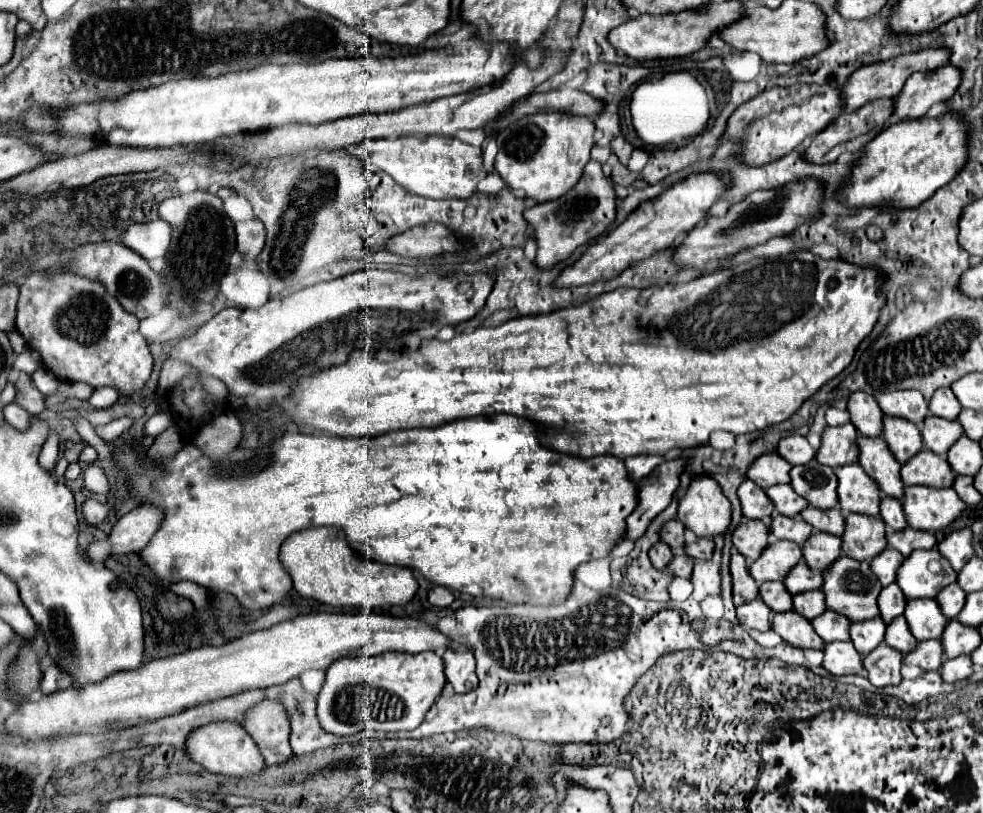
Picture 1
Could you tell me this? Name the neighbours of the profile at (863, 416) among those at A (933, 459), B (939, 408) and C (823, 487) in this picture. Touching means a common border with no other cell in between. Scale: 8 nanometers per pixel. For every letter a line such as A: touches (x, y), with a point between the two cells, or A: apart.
A: apart
B: apart
C: apart

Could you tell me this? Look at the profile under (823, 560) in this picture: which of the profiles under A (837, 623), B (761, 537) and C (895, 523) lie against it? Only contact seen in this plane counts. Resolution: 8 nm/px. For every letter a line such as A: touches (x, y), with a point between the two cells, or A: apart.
A: apart
B: apart
C: apart

